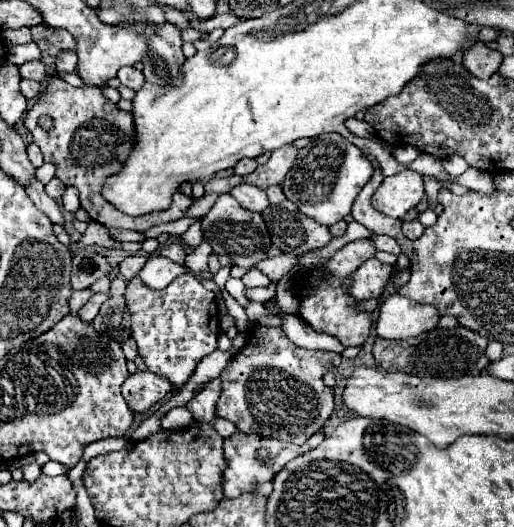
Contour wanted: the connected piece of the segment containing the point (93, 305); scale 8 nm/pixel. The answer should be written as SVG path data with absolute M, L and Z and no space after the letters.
M110 291L92 295L92 297L90 297L90 301L88 301L80 311L78 311L80 319L82 319L82 321L92 321L92 319L98 315L98 309L100 309L100 305L104 303L104 299L110 299Z

